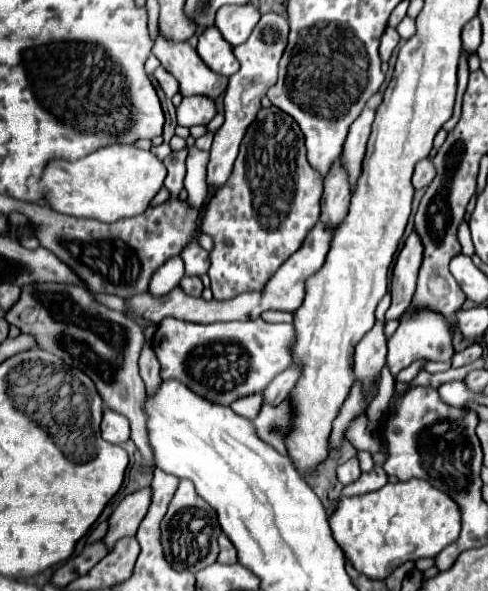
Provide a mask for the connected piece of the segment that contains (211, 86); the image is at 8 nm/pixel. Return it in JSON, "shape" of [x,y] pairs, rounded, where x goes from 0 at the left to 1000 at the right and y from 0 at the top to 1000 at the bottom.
{"shape":[[[330,52],[322,56],[314,93],[367,137],[371,161],[449,164],[465,151],[465,134],[436,124],[383,69],[346,69]]]}

